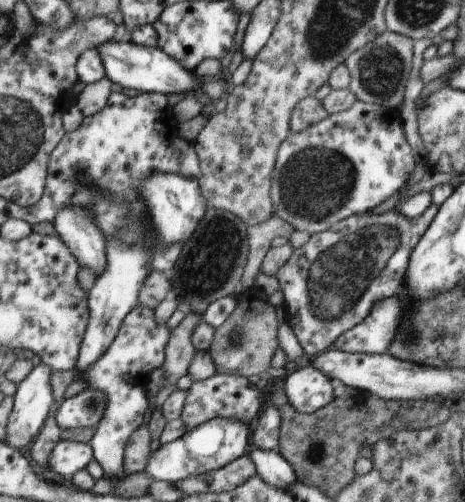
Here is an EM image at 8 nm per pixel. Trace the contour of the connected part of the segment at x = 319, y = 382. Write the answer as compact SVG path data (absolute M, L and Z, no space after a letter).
M313 365L285 376L281 382L291 406L300 413L311 414L336 401L336 384Z

